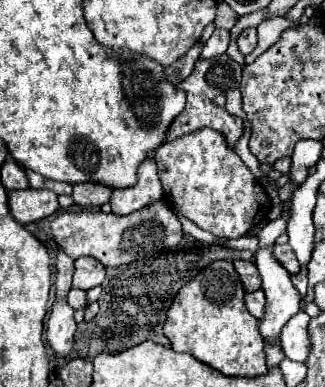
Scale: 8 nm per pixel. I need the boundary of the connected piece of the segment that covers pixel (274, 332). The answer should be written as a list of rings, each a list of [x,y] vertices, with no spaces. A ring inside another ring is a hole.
[[[272,245],[260,247],[254,253],[256,267],[266,293],[266,313],[260,321],[260,333],[266,341],[278,341],[284,323],[300,311],[300,293],[290,281],[290,273],[278,259],[272,259]]]

